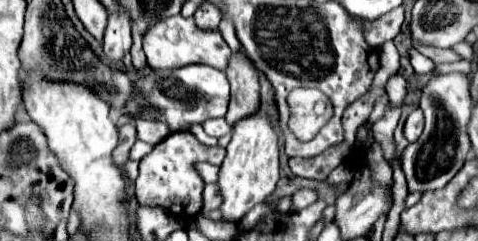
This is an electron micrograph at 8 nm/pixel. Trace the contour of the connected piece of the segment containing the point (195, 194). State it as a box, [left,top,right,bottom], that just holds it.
[135,133,226,219]

